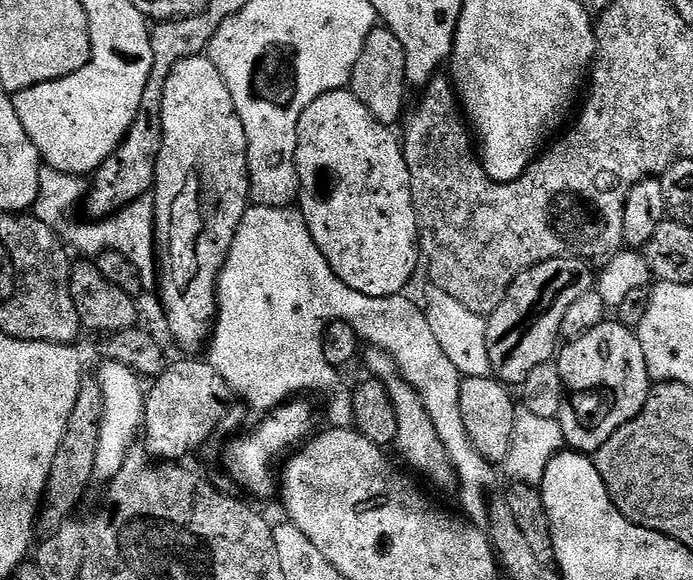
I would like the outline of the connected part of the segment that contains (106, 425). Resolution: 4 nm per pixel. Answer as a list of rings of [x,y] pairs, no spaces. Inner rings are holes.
[[[108,360],[94,373],[94,379],[102,390],[102,414],[100,415],[100,433],[98,434],[98,448],[94,458],[92,475],[97,481],[112,480],[114,474],[122,468],[122,462],[133,447],[132,439],[137,439],[144,422],[145,393],[140,392],[141,377],[131,368],[119,364],[117,360]]]

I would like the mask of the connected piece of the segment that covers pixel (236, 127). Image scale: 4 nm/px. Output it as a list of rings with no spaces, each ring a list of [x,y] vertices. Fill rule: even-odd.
[[[204,54],[188,56],[172,67],[162,90],[160,117],[164,137],[156,159],[154,185],[154,243],[158,257],[160,304],[164,307],[169,334],[184,348],[200,348],[203,344],[205,347],[209,339],[218,311],[220,271],[224,269],[238,226],[250,207],[248,139],[218,66],[214,66]],[[200,176],[204,176],[205,184],[200,184]]]

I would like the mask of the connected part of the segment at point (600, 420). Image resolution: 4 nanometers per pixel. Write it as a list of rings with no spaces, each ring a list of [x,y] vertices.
[[[601,326],[595,332],[588,332],[575,341],[576,365],[572,373],[567,373],[566,388],[572,392],[592,392],[596,388],[598,395],[604,399],[592,412],[592,420],[583,420],[569,406],[561,407],[560,429],[564,435],[564,443],[569,449],[585,454],[595,454],[616,431],[626,422],[630,422],[642,410],[650,391],[650,377],[646,358],[642,354],[642,346],[638,342],[635,331],[626,327],[614,329]]]

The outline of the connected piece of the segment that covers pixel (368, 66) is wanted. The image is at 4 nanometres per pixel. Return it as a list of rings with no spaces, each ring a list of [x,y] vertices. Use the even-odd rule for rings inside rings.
[[[373,28],[366,38],[366,44],[362,46],[362,52],[358,54],[358,60],[354,62],[350,91],[356,95],[358,102],[362,102],[362,106],[366,106],[366,110],[370,110],[370,114],[374,114],[378,122],[396,126],[401,123],[406,112],[404,88],[408,87],[406,54],[402,50],[402,42],[398,42],[398,38],[394,38],[388,28]]]

